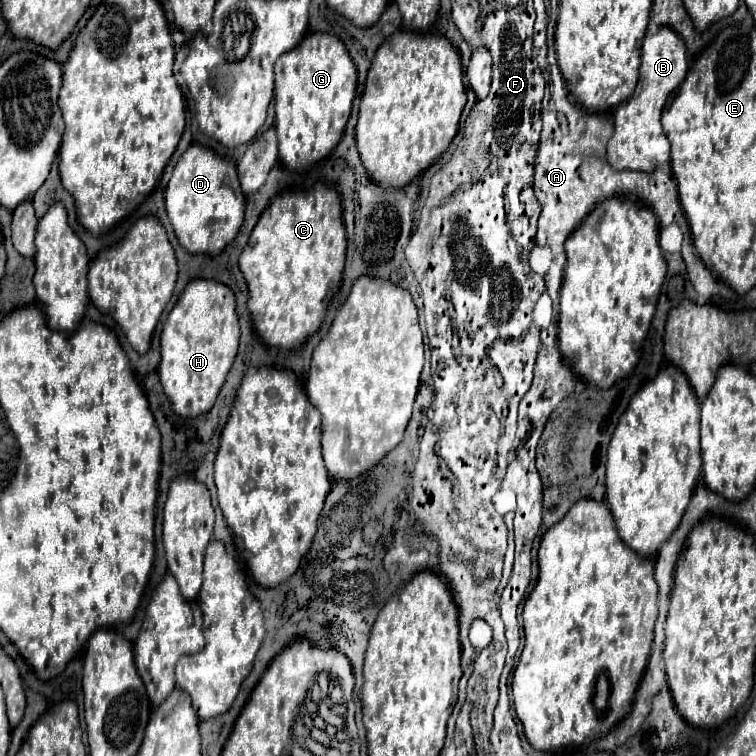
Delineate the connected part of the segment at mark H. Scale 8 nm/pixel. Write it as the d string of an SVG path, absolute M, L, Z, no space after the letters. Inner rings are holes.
M195 278L191 284L185 286L175 308L169 312L161 332L161 362L157 372L163 392L167 394L167 398L173 404L173 410L179 416L189 418L211 410L225 382L225 376L237 356L237 346L239 346L239 316L235 310L235 292L223 282Z

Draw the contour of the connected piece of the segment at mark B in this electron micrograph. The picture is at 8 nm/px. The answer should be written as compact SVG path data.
M661 26L655 34L647 32L641 46L641 66L639 82L629 100L619 104L613 110L615 134L607 144L607 162L615 170L637 170L653 172L659 164L669 162L669 140L661 128L661 108L667 102L669 94L679 88L689 68L687 48L683 38L671 30L671 26Z

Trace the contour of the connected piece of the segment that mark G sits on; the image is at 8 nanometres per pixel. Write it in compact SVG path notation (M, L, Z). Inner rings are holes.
M327 32L307 34L303 42L283 54L275 64L275 130L279 140L279 160L291 170L303 170L325 158L341 140L351 114L357 88L357 68L347 54L347 46Z

